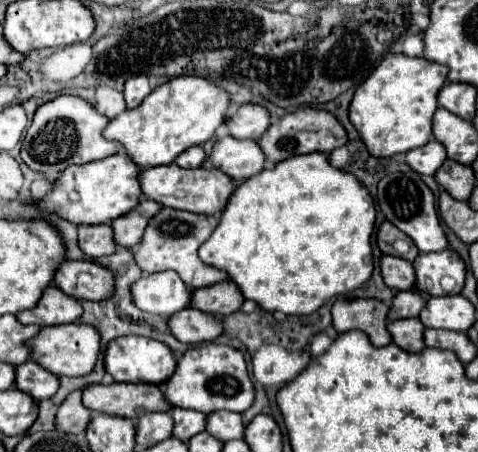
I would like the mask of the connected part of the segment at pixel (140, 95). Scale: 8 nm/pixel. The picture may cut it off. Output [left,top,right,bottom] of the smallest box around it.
[124,76,152,108]

